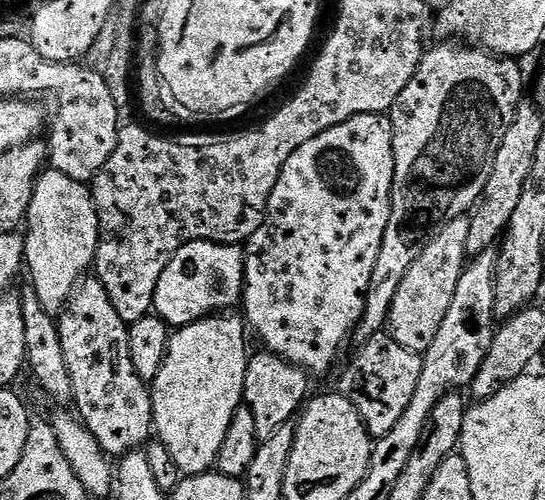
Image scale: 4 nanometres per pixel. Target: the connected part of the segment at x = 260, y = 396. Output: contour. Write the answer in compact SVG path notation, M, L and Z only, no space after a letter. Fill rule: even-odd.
M261 350L258 356L257 353L250 355L245 375L243 404L255 417L258 436L264 438L275 435L283 425L294 419L292 416L296 412L298 415L302 411L310 395L309 380L311 380L310 373L304 368L294 368L286 360L282 360L280 356L275 356L268 350Z

